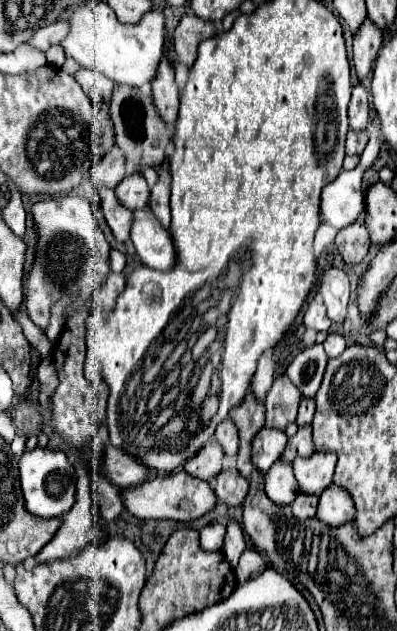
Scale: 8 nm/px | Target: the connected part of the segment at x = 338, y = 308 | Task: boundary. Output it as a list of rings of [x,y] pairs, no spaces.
[[[340,267],[324,269],[318,279],[318,293],[328,309],[328,317],[336,323],[342,323],[346,319],[348,295],[350,295],[350,283],[346,271]]]

